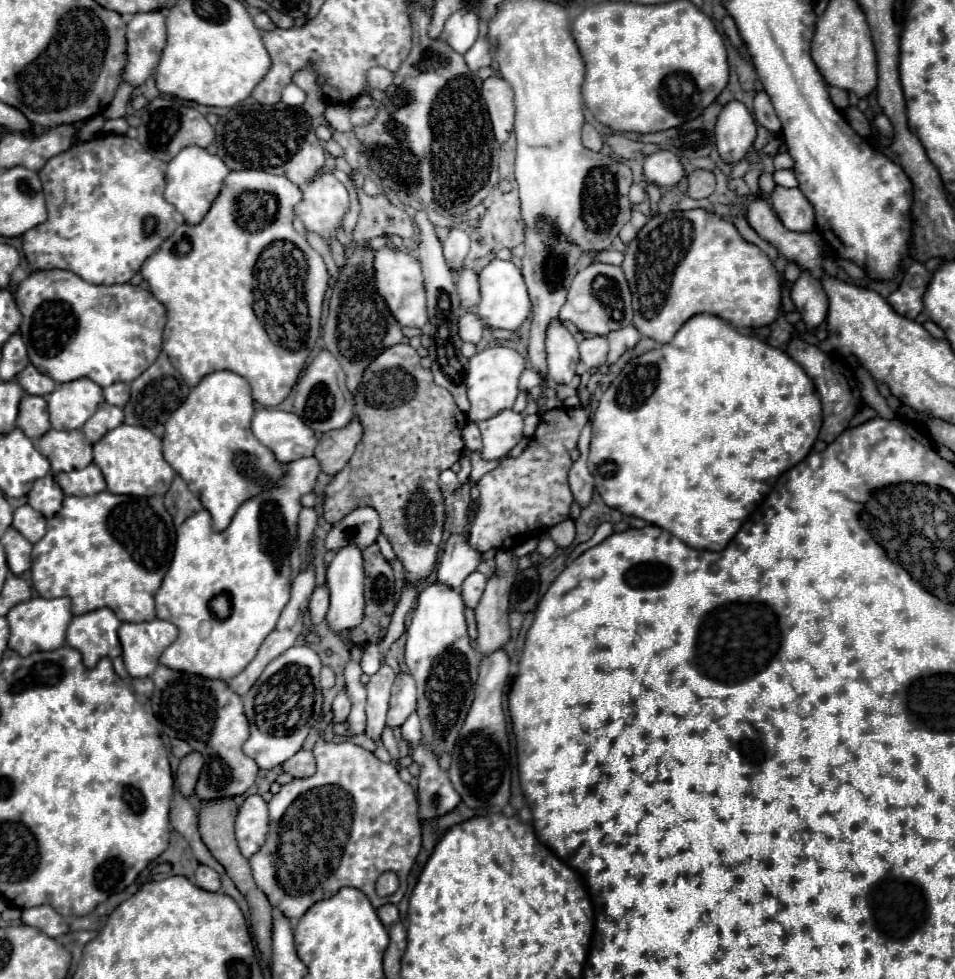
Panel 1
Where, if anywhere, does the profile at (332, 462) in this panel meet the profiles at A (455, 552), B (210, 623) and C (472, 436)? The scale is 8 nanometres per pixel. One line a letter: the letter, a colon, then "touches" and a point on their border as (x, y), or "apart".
A: apart
B: touches (319, 463)
C: apart

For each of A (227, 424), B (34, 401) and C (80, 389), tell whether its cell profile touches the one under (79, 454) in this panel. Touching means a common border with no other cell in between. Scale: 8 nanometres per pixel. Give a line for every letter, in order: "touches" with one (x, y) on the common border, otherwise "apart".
A: apart
B: touches (41, 435)
C: touches (65, 429)

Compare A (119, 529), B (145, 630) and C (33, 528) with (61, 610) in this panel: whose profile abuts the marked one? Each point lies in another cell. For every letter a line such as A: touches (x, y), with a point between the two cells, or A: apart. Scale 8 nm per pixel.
A: touches (60, 596)
B: apart
C: apart

